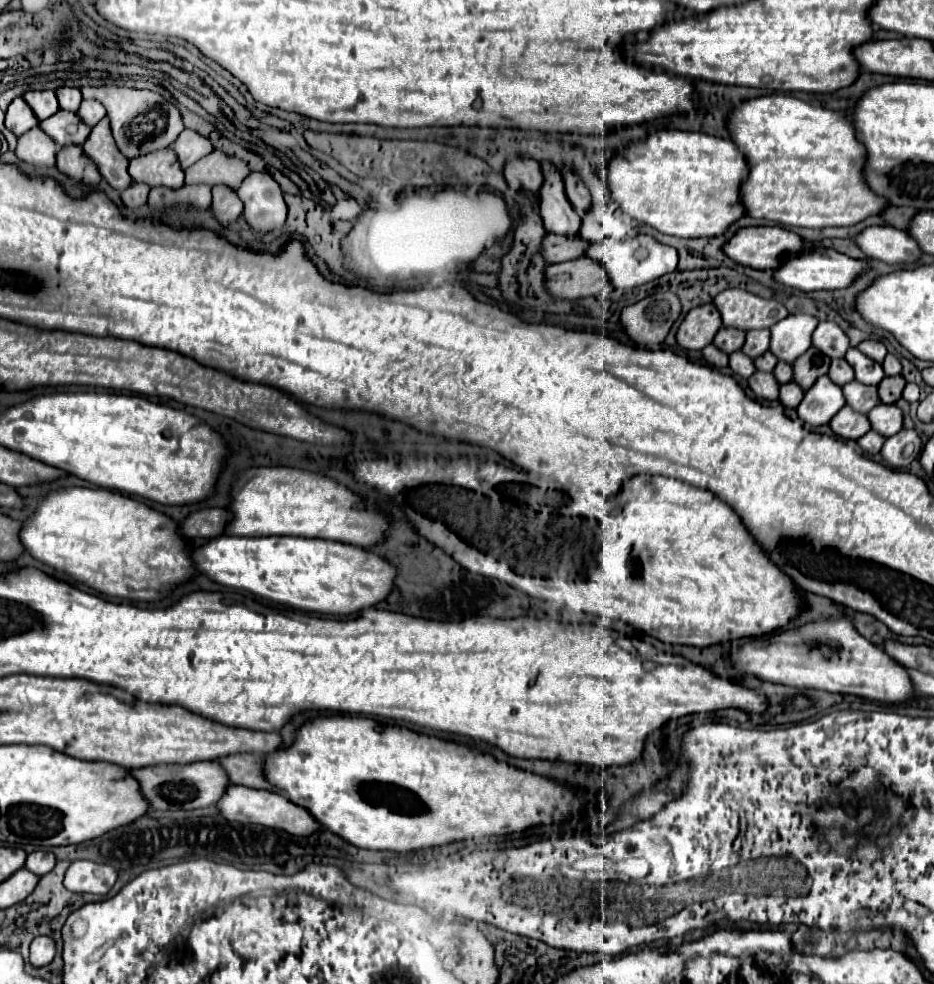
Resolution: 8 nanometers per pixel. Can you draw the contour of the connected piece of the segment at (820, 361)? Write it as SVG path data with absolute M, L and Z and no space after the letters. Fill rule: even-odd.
M811 346L801 358L797 358L793 362L793 380L803 388L803 390L809 390L815 380L823 374L827 374L829 370L829 362L831 358L825 356L823 352L819 352L815 346Z

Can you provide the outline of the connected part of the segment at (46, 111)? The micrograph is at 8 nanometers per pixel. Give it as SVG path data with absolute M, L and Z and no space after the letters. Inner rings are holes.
M53 90L25 92L23 98L33 108L37 120L45 120L45 118L49 118L51 114L55 114L59 110L59 104L57 104L57 98L55 98L55 92Z

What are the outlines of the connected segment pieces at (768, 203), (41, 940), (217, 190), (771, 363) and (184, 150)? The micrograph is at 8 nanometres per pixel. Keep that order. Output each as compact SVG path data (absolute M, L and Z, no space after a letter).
M771 94L743 102L729 118L731 140L743 150L751 170L741 188L741 200L749 216L767 218L781 226L827 228L855 226L869 216L881 216L891 204L875 194L865 182L865 146L857 140L857 130L847 112L811 106L799 98Z
M37 936L33 942L31 942L31 952L29 952L29 964L35 966L35 968L41 968L41 966L47 966L53 958L55 958L55 942L53 938L49 936Z
M215 184L213 186L213 208L215 208L215 216L223 224L227 224L227 222L235 222L241 216L243 202L239 200L239 196L233 188Z
M771 352L761 354L761 358L755 358L755 366L757 366L757 370L763 370L763 372L773 372L773 368L775 368L777 362L779 362L777 356L771 354Z
M183 130L177 138L177 142L173 144L173 150L179 156L181 168L189 168L191 164L195 164L197 160L201 160L203 156L207 156L209 152L213 152L213 144L209 138L197 134L195 130Z

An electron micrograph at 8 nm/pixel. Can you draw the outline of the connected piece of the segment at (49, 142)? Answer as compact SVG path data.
M39 126L27 130L25 134L19 136L17 140L17 158L29 164L37 166L53 166L55 164L55 154L57 146L53 138L49 138Z

